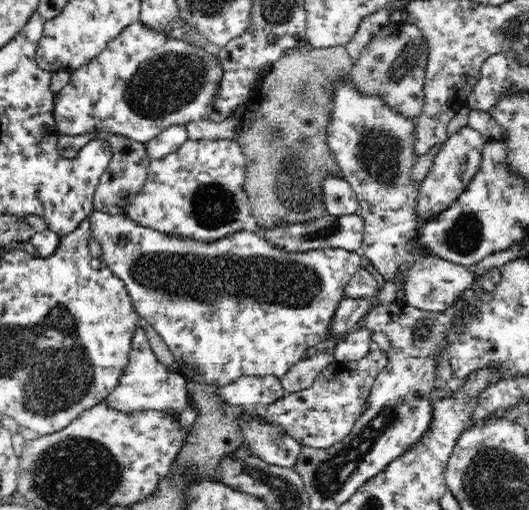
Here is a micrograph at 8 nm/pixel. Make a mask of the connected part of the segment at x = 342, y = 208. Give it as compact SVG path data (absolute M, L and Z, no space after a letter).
M330 177L324 182L326 211L330 215L354 214L358 210L358 196L342 177Z

